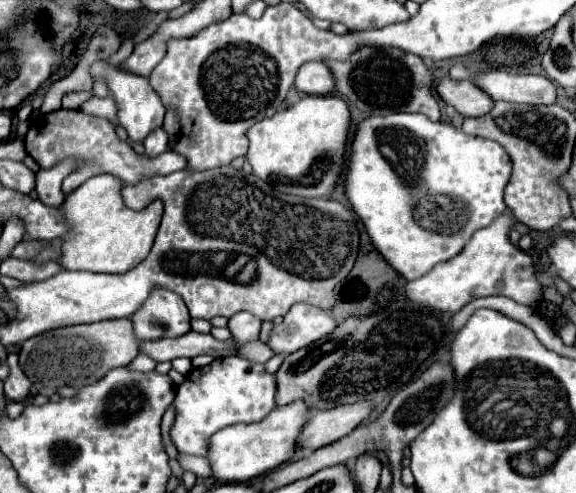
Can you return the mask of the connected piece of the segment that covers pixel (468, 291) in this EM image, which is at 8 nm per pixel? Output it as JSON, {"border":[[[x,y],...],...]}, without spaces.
{"border":[[[505,212],[491,226],[477,230],[459,256],[437,264],[431,272],[427,272],[427,276],[407,282],[405,298],[421,310],[435,312],[437,316],[453,316],[465,304],[483,296],[507,296],[517,304],[535,306],[541,298],[541,284],[539,280],[535,282],[537,274],[531,256],[509,242],[509,230],[515,226],[515,222],[515,216]]]}

